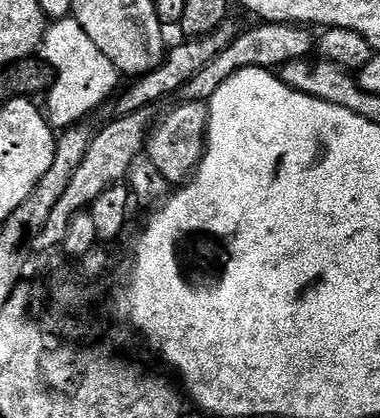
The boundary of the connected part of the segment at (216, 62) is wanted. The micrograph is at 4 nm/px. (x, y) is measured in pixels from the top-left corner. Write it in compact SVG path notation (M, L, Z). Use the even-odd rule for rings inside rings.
M278 21L268 23L257 23L254 29L238 32L233 42L226 47L211 63L197 75L191 78L183 88L183 97L186 101L203 101L208 102L209 98L235 75L244 69L268 69L276 70L278 67L286 65L288 61L303 61L310 56L309 53L315 49L314 30L304 25L284 25Z

